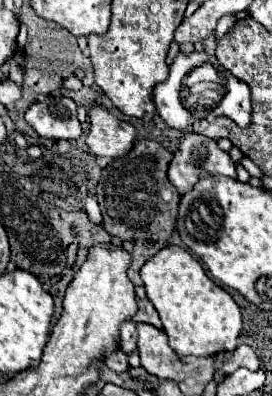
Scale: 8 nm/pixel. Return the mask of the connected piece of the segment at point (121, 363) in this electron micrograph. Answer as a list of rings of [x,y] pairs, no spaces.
[[[118,350],[116,354],[108,356],[108,358],[104,360],[104,364],[106,364],[110,370],[114,370],[114,372],[126,372],[126,370],[128,370],[128,356],[126,356],[122,350]]]

